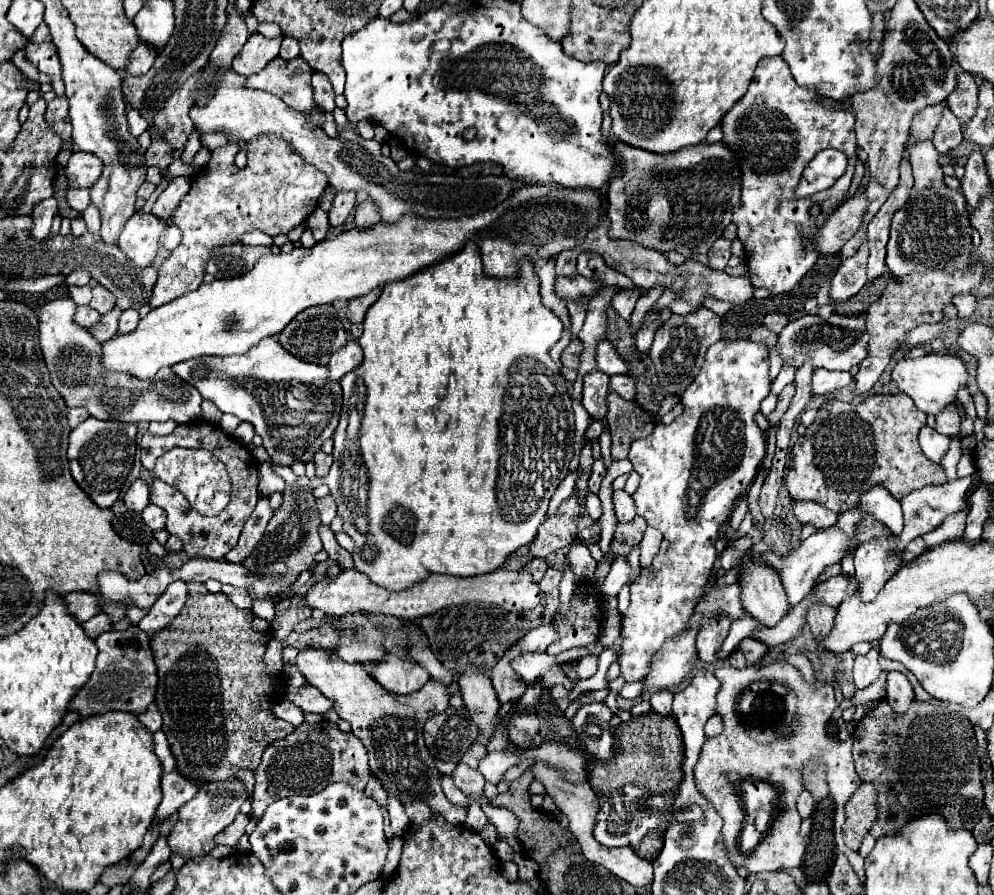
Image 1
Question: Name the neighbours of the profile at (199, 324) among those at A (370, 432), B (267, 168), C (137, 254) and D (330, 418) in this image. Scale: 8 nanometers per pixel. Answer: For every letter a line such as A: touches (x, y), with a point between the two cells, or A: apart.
A: touches (481, 261)
B: touches (177, 297)
C: apart
D: touches (223, 355)

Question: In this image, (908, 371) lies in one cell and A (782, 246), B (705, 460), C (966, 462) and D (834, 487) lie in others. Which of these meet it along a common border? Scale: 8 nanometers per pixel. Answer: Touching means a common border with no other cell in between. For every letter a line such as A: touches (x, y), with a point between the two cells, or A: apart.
A: apart
B: apart
C: apart
D: touches (913, 402)

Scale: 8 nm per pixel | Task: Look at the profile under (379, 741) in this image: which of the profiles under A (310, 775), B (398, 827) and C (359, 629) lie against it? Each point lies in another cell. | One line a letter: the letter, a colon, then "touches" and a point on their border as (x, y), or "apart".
A: touches (365, 749)
B: touches (396, 797)
C: touches (345, 659)

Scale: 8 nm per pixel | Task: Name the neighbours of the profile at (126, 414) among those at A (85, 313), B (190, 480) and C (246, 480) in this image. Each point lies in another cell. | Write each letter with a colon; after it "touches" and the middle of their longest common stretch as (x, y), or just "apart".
A: touches (77, 322)
B: apart
C: touches (189, 422)

